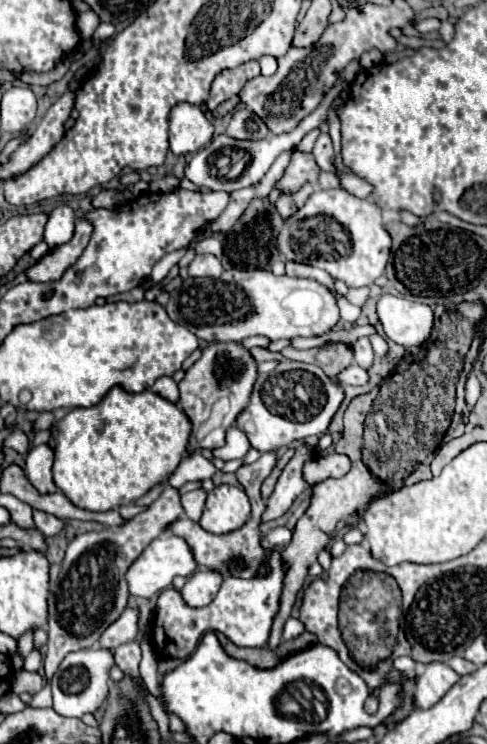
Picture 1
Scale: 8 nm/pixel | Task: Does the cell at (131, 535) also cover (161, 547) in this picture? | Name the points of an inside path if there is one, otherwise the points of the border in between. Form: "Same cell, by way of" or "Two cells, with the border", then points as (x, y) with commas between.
Two cells, with the border (125, 575), (130, 569), (132, 562), (142, 554), (146, 546), (149, 546), (150, 542), (154, 541), (154, 538), (157, 538), (162, 532), (166, 531)

